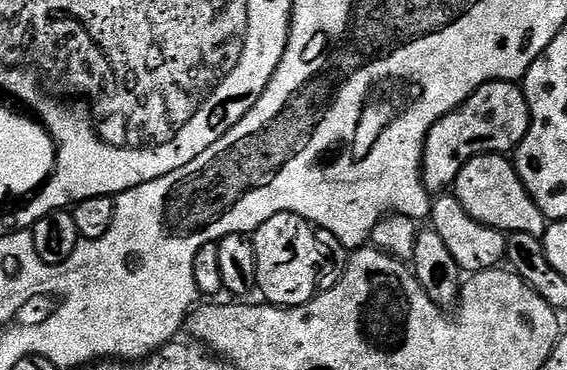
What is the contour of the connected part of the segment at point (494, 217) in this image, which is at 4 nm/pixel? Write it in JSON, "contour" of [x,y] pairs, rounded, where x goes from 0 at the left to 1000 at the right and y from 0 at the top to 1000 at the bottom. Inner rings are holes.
{"contour":[[[864,416],[831,427],[810,459],[806,489],[797,503],[813,565],[838,600],[866,611],[887,630],[921,627],[959,641],[965,597],[961,581],[944,557],[937,524],[922,503],[907,435],[891,416]]]}

